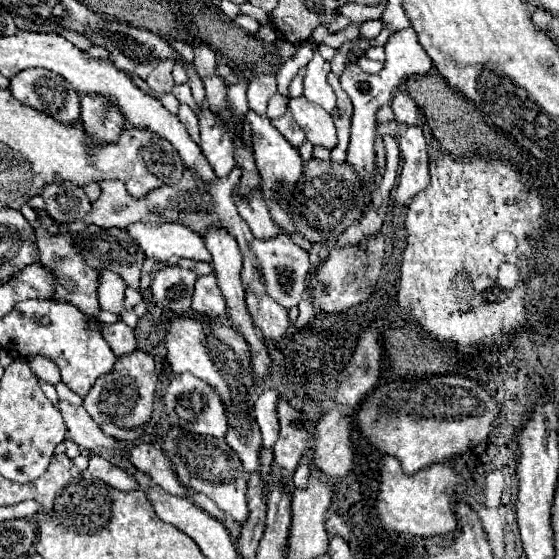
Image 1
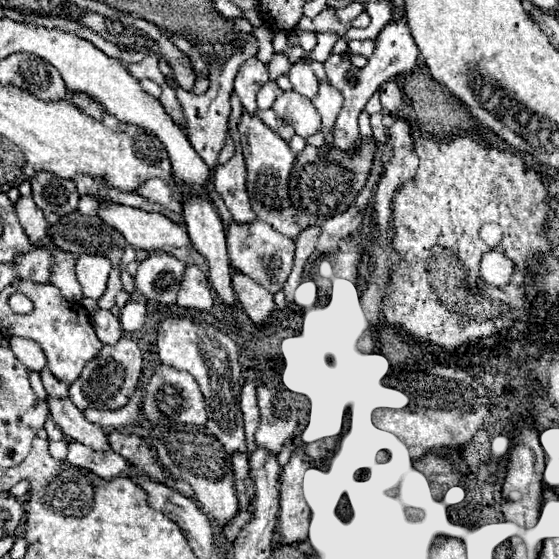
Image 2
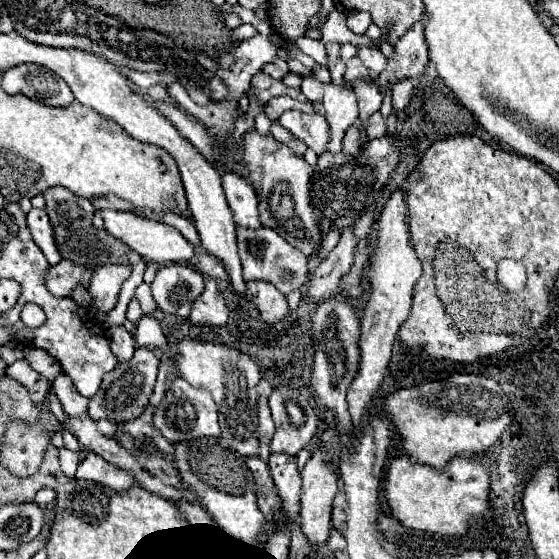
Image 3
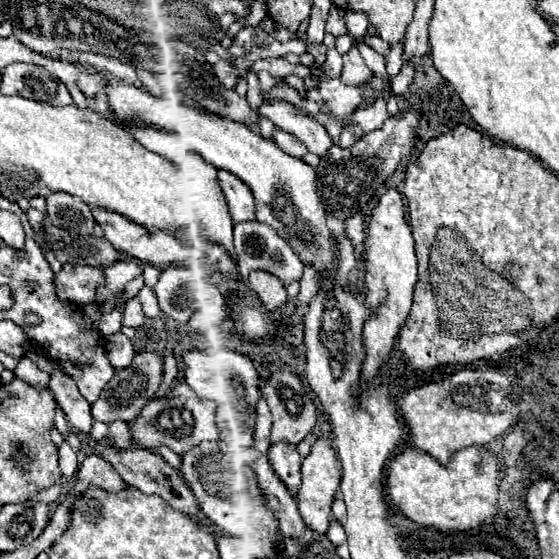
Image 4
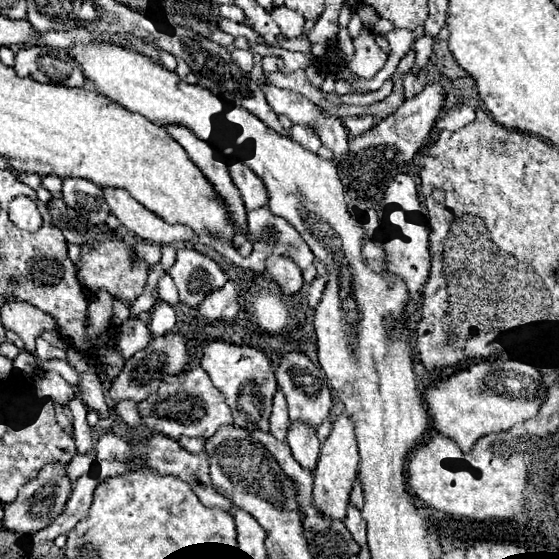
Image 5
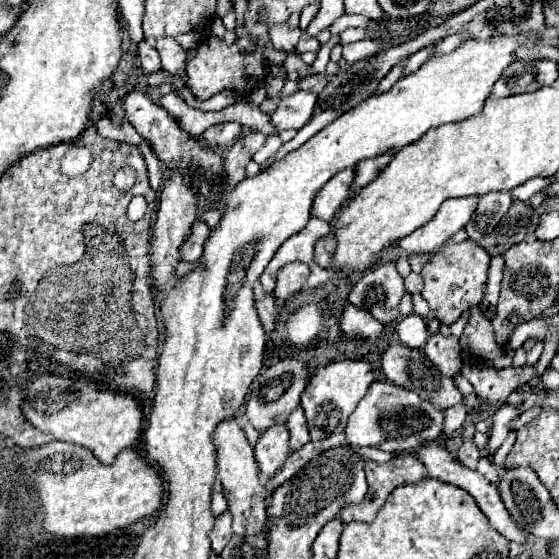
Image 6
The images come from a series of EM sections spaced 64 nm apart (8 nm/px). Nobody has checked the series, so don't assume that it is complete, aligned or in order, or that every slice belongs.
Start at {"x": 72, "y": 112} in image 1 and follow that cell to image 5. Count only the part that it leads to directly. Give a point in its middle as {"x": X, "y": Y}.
{"x": 46, "y": 64}

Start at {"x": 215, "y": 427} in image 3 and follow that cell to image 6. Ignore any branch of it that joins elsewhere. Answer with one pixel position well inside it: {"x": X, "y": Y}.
{"x": 387, "y": 417}

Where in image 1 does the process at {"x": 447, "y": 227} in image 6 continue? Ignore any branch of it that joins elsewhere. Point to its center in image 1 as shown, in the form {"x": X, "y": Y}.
{"x": 163, "y": 243}

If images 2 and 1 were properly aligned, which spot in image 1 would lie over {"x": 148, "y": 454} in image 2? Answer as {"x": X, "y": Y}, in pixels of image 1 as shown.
{"x": 165, "y": 466}

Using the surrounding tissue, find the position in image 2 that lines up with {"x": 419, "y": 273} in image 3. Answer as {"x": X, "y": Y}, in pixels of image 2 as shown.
{"x": 405, "y": 265}

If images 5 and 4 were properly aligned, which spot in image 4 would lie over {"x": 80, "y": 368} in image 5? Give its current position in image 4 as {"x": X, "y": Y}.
{"x": 63, "y": 384}

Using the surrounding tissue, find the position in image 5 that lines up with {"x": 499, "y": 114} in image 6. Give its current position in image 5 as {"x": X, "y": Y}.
{"x": 74, "y": 102}

